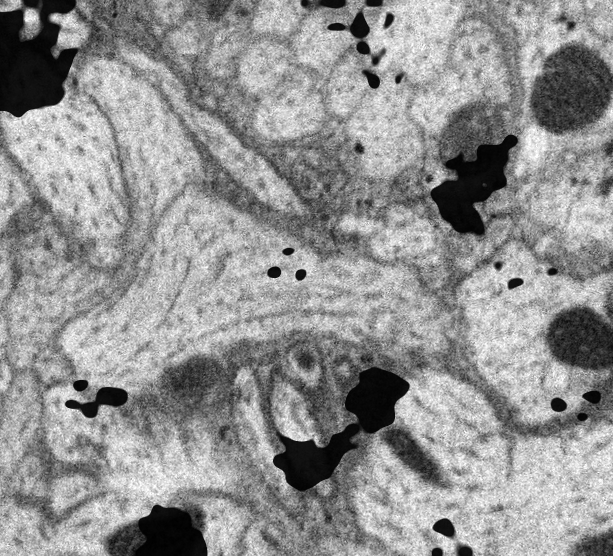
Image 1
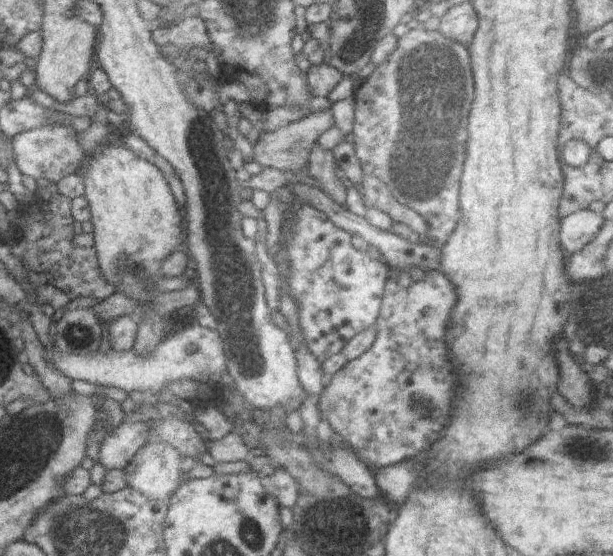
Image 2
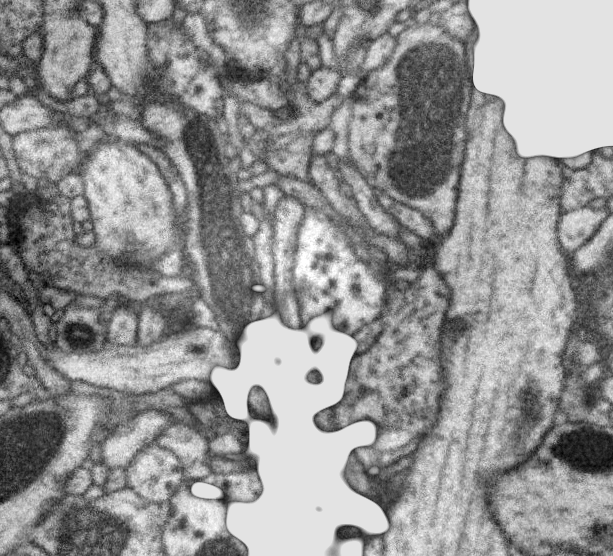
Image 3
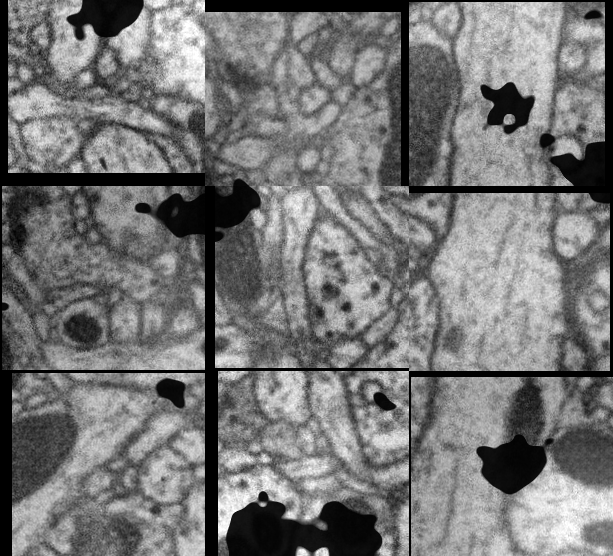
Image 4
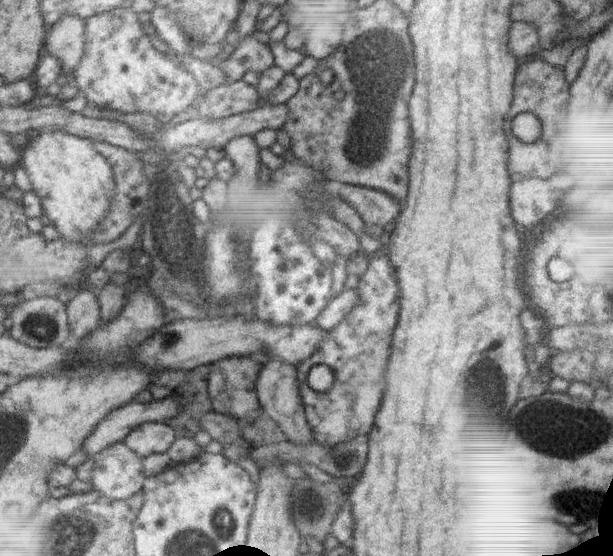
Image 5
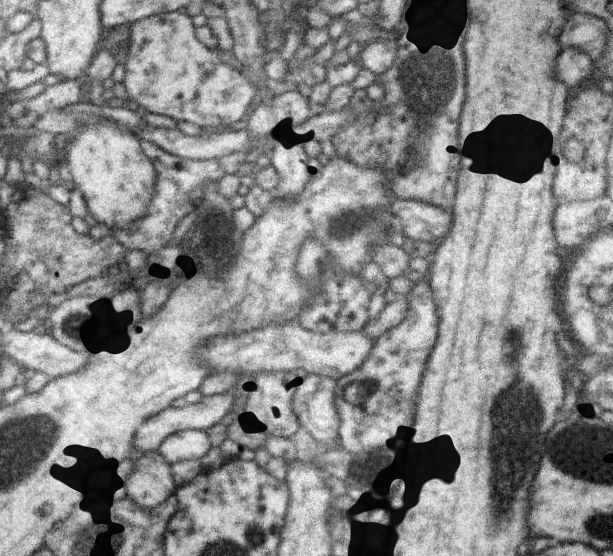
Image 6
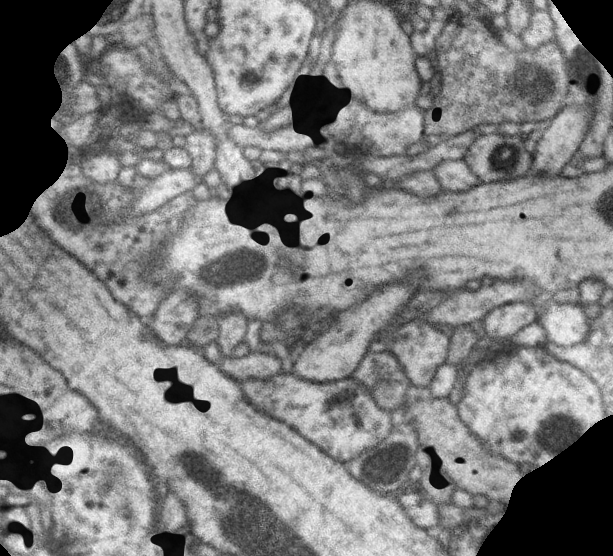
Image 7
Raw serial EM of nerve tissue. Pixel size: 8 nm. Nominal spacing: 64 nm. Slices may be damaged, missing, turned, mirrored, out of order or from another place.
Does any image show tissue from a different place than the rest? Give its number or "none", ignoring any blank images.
1

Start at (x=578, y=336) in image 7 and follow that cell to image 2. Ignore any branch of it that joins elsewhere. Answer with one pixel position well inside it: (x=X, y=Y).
(x=156, y=472)

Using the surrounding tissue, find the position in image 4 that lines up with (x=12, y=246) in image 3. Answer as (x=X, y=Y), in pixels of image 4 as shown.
(x=14, y=245)

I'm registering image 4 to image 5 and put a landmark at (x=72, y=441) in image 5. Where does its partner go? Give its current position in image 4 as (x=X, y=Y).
(x=118, y=446)

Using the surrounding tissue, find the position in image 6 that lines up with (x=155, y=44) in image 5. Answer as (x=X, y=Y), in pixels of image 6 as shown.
(x=208, y=51)

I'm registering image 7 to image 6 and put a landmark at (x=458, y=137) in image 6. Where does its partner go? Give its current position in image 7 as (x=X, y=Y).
(x=99, y=277)

